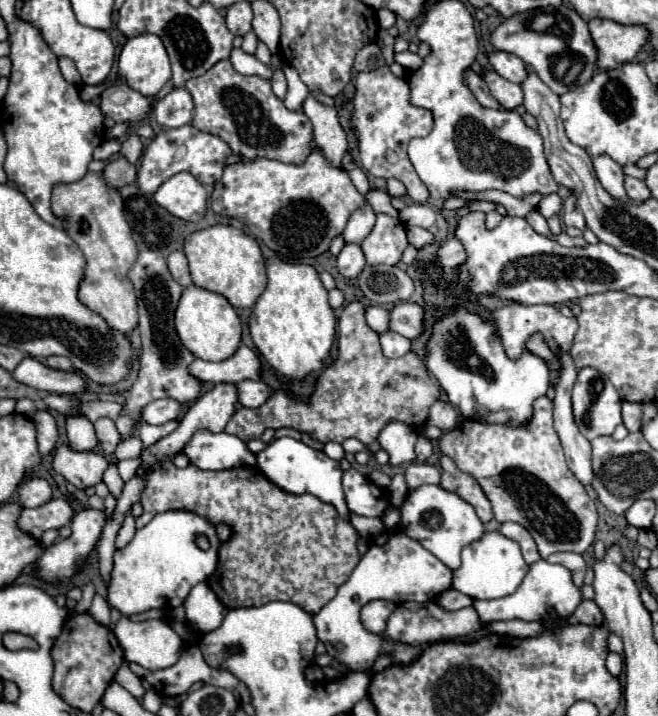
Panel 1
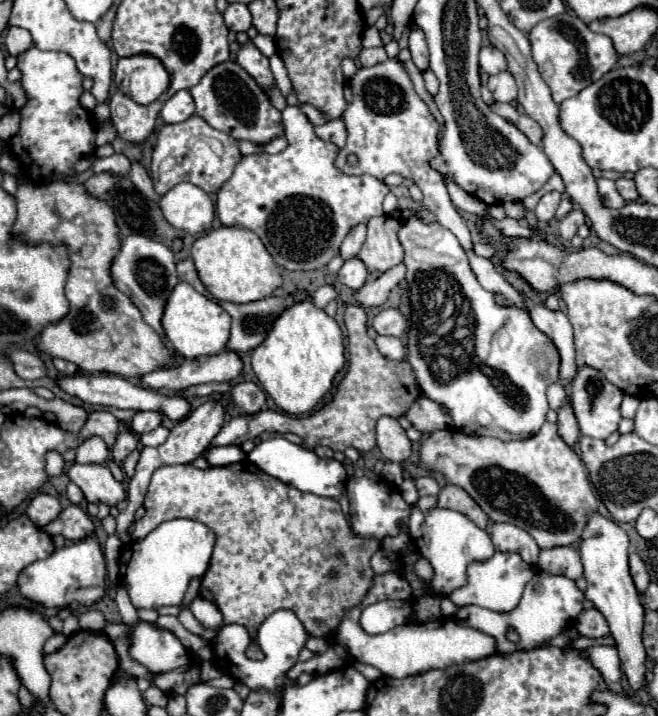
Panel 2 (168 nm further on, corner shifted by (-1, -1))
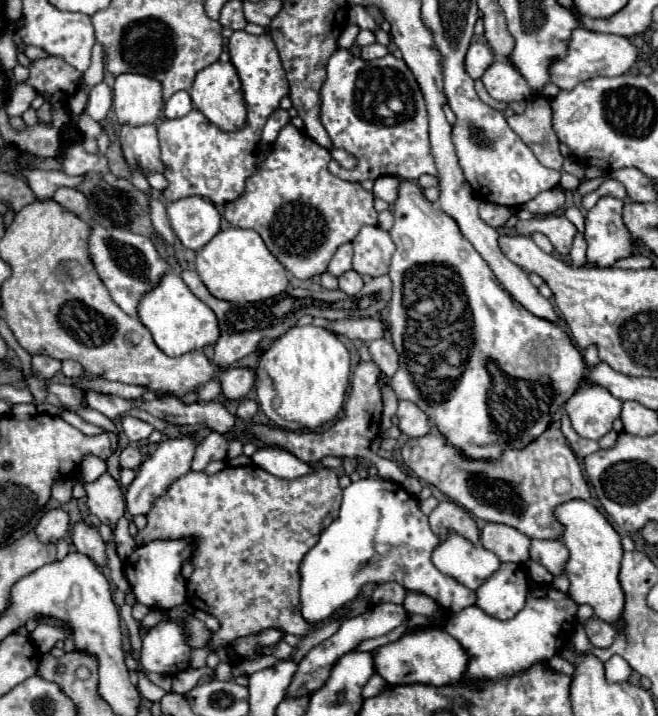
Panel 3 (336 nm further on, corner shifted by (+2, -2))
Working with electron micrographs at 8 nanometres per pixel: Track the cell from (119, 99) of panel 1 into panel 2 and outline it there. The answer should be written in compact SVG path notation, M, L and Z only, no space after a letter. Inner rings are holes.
M116 93L108 101L110 111L112 111L112 123L118 131L118 135L126 143L134 143L134 145L144 143L148 139L148 135L154 131L154 125L156 125L163 104L162 95L152 105L146 105L146 107L136 105L122 93Z

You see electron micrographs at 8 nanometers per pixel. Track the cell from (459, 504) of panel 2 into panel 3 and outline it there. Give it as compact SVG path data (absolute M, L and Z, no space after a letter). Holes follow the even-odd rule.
M451 500L439 502L439 506L429 514L429 526L439 538L443 538L451 528L455 532L461 532L461 536L473 540L473 544L479 544L479 528L473 516Z

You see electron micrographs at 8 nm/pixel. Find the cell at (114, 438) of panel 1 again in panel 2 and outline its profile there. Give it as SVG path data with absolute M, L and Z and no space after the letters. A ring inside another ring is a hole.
M120 429L118 433L118 439L116 439L116 445L112 449L112 459L122 463L134 449L138 447L138 439L134 433L128 433L126 429Z

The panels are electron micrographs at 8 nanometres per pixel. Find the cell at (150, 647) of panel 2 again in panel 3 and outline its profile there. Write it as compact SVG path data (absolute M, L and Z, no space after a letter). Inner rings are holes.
M179 606L169 612L169 618L165 622L153 626L145 634L141 648L141 666L147 672L175 676L189 666L191 648L185 644L185 632L179 624L187 616L189 612L185 606Z

